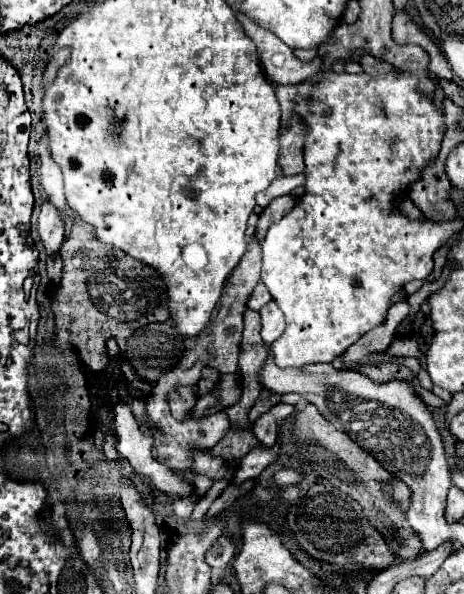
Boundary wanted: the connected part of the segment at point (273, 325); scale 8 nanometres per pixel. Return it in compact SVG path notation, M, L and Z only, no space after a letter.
M269 301L261 311L261 337L263 337L263 343L273 343L277 341L277 337L285 331L285 319L283 319L283 313L281 309L277 307L275 301Z

